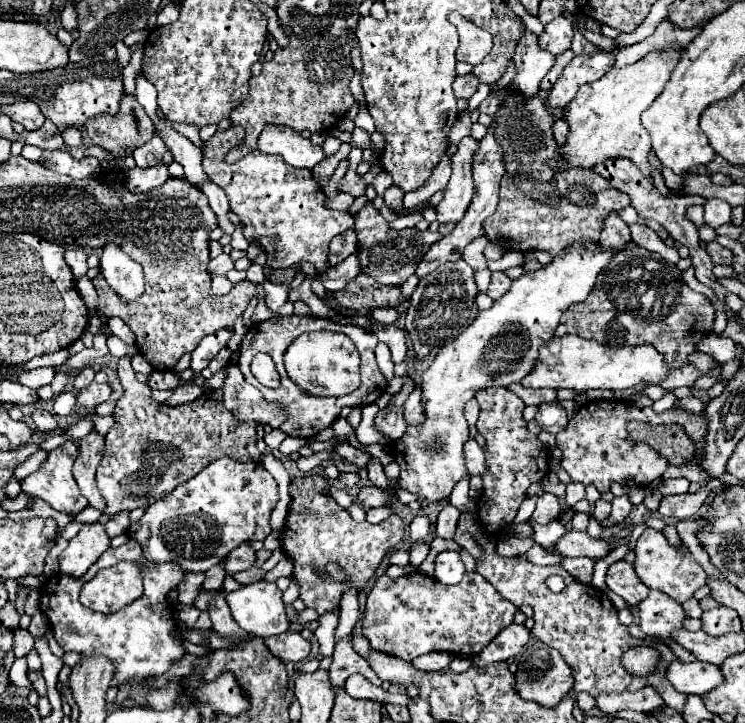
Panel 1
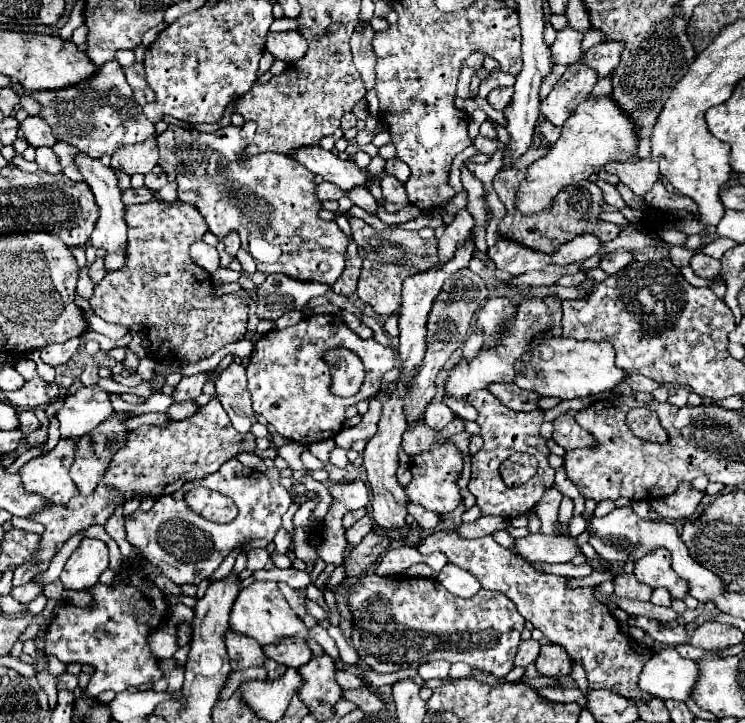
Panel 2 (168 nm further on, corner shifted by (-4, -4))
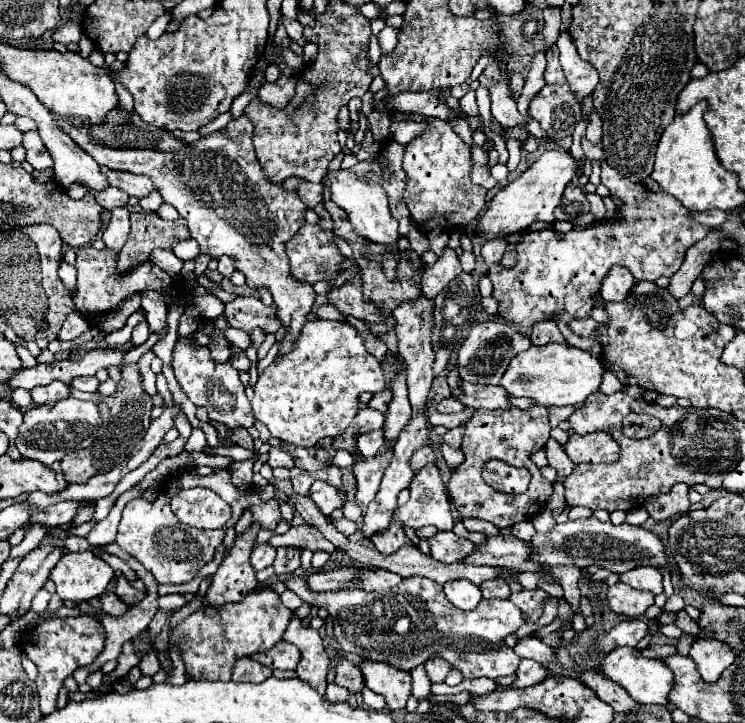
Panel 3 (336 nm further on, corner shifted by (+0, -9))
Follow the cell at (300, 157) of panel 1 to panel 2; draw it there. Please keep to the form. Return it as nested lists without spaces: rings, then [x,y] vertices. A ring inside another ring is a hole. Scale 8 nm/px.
[[[299,148],[299,152],[295,154],[295,160],[299,164],[303,164],[309,172],[323,176],[323,180],[333,182],[337,188],[349,192],[351,188],[363,186],[369,188],[369,184],[373,180],[381,180],[385,174],[371,174],[369,168],[359,168],[355,162],[345,162],[339,156],[335,156],[333,152],[327,152],[323,148]]]

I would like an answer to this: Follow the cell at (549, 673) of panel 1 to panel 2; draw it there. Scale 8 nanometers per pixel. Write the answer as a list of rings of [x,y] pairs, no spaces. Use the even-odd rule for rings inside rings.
[[[543,642],[535,666],[543,676],[567,676],[571,672],[571,658],[563,646]]]

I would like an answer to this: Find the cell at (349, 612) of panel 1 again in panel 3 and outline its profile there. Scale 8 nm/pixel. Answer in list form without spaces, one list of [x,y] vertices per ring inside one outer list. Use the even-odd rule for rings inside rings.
[[[315,481],[309,493],[311,493],[311,499],[319,505],[323,515],[331,515],[335,509],[341,509],[347,503],[347,499],[339,493],[339,489],[325,481]]]

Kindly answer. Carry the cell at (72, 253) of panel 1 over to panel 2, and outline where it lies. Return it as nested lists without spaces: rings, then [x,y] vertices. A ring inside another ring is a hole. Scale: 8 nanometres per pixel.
[[[97,258],[97,260],[91,264],[91,268],[89,268],[89,278],[91,278],[91,282],[93,282],[93,284],[99,284],[99,280],[103,280],[105,274],[107,274],[107,270],[105,270],[105,264],[103,264],[103,258]]]

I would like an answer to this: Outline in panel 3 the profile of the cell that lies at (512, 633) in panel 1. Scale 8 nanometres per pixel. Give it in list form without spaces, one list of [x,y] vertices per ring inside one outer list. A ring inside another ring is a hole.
[[[521,659],[519,667],[517,667],[517,679],[513,683],[513,687],[531,687],[539,681],[543,681],[547,677],[547,667],[539,665],[537,661],[531,661],[531,659]]]

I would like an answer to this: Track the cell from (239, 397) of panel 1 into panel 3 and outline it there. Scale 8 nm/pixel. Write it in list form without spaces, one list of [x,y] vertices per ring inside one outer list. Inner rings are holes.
[[[179,339],[173,349],[173,371],[175,371],[179,385],[187,393],[187,397],[195,405],[203,405],[207,409],[211,421],[221,421],[221,423],[229,425],[231,429],[237,429],[237,427],[249,429],[253,425],[255,417],[251,413],[249,399],[245,397],[243,383],[239,379],[237,369],[233,369],[229,361],[227,363],[211,361],[207,347],[193,345],[189,339]]]

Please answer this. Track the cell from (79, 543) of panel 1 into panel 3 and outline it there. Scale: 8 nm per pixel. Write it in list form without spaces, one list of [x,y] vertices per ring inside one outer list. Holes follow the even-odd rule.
[[[77,551],[77,553],[67,553],[59,559],[55,569],[51,571],[51,579],[57,585],[57,595],[63,601],[69,599],[69,601],[79,603],[79,601],[87,601],[101,595],[113,579],[113,569],[93,551]]]

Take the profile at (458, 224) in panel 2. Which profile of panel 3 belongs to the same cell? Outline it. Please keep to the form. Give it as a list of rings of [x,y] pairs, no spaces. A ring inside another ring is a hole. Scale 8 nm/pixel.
[[[445,247],[443,253],[437,257],[435,265],[425,267],[421,275],[421,291],[425,293],[427,299],[435,299],[435,295],[453,279],[461,273],[459,259],[451,247]]]

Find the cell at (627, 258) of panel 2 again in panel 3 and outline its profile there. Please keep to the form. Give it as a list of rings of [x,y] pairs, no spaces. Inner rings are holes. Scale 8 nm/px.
[[[615,265],[603,277],[601,299],[603,301],[623,301],[633,285],[635,285],[635,279],[631,277],[629,269],[621,267],[621,265]]]

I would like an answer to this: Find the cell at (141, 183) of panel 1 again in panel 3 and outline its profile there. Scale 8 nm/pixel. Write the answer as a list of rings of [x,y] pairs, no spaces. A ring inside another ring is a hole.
[[[117,207],[111,211],[111,225],[103,229],[101,239],[105,241],[107,249],[113,253],[119,253],[127,241],[129,235],[129,209],[127,207]]]

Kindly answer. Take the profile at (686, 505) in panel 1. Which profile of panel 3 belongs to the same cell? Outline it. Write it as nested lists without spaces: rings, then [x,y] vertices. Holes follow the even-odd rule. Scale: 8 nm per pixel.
[[[685,483],[673,485],[673,489],[665,495],[651,497],[651,501],[647,501],[647,505],[645,505],[649,517],[653,517],[655,521],[667,521],[671,517],[685,515],[685,513],[689,513],[689,507],[691,507],[689,485],[685,485]]]

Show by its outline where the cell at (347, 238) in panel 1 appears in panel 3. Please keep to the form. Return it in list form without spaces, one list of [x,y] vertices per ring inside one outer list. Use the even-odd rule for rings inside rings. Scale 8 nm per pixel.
[[[353,275],[351,281],[329,291],[329,303],[335,305],[343,315],[353,315],[357,319],[367,319],[369,323],[383,323],[383,311],[371,303],[363,301],[361,277]]]

